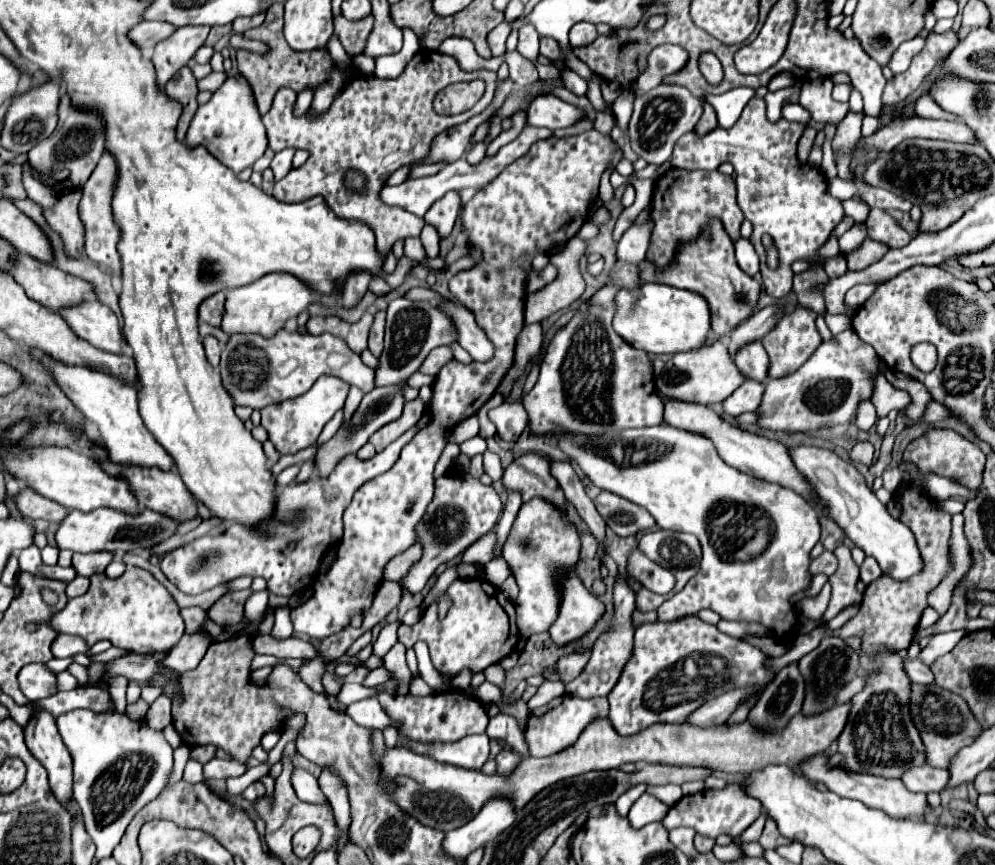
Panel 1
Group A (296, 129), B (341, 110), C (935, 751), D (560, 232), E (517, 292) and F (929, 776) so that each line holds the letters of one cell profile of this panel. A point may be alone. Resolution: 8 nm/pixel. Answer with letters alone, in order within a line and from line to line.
A B
C
D E
F

